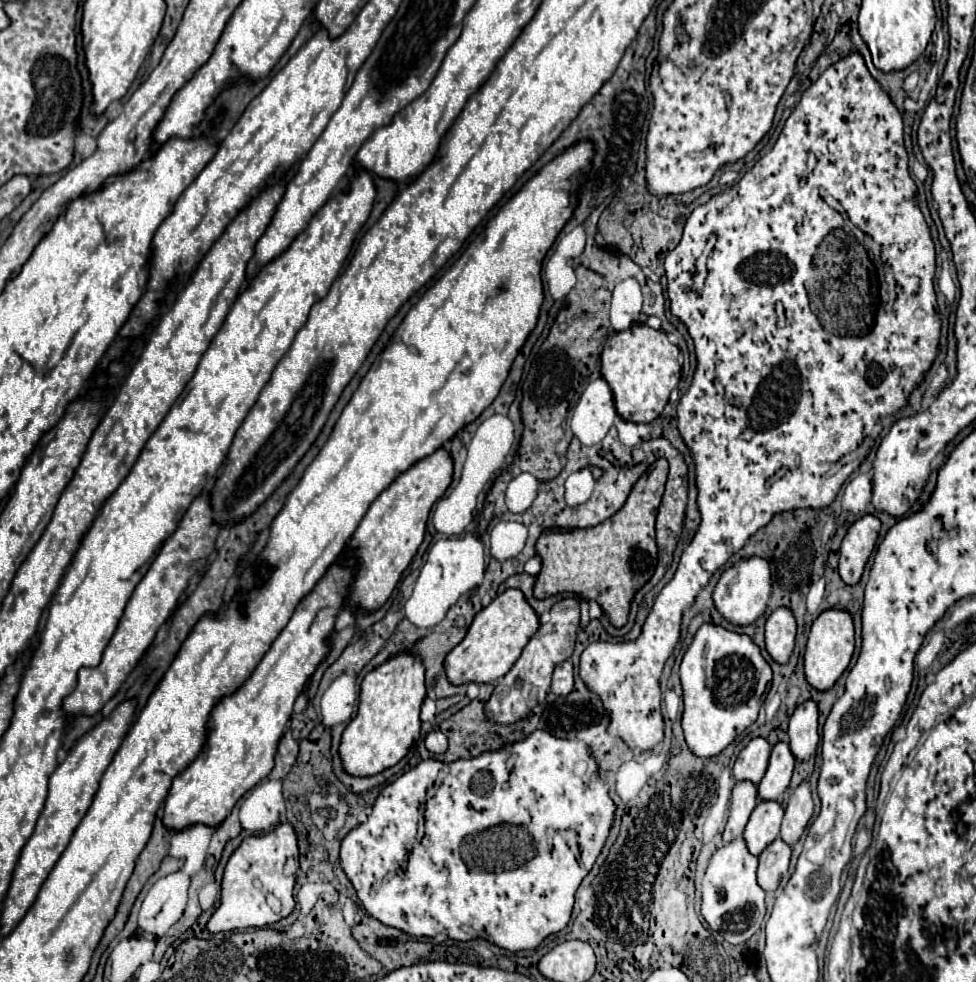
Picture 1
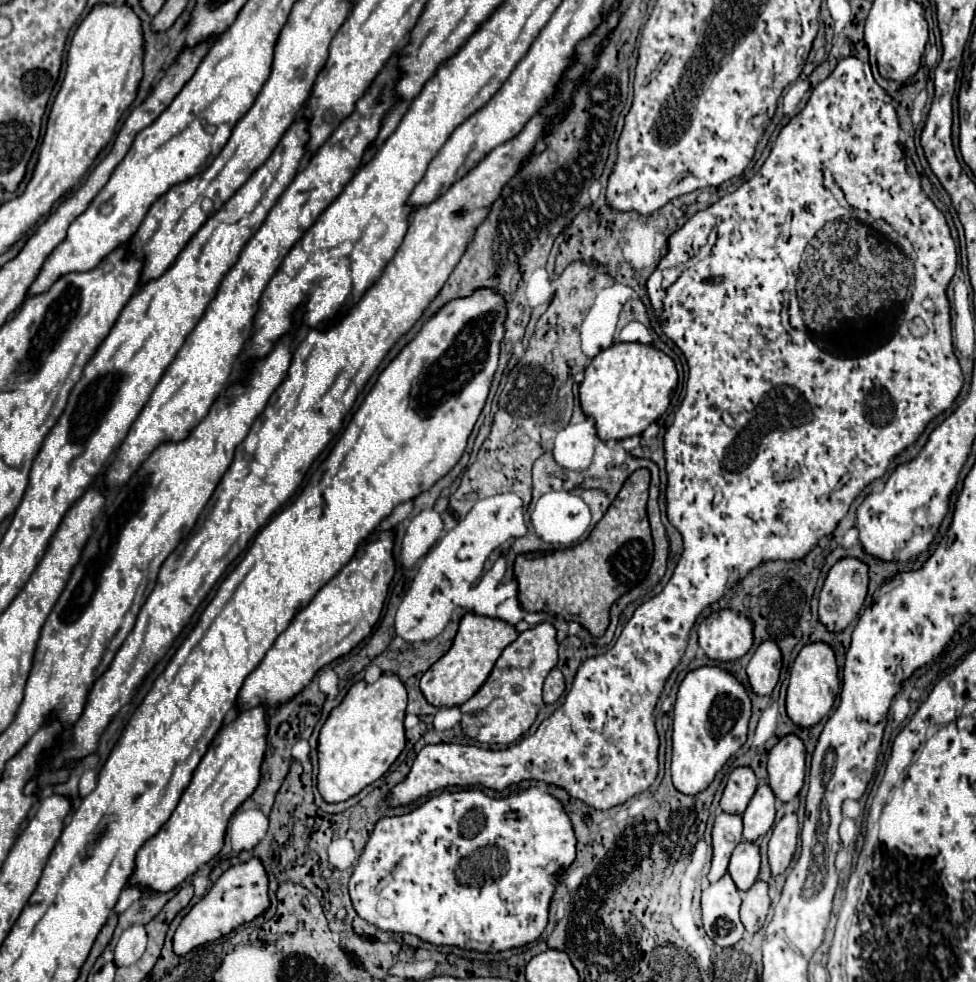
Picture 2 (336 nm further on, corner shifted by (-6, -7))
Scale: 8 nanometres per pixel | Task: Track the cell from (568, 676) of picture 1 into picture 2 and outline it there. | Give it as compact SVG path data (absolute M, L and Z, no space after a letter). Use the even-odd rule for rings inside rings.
M552 668L550 674L548 674L548 678L546 678L546 682L544 682L544 702L546 702L546 704L556 702L556 700L562 696L564 688L566 688L566 686L564 686L564 676L562 676L562 672L560 672L558 668Z

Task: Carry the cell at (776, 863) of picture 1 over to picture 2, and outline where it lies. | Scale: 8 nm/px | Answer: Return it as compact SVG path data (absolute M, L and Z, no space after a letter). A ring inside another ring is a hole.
M756 880L754 886L742 894L742 906L740 906L740 920L748 934L754 934L762 928L768 908L770 908L768 886L762 880Z

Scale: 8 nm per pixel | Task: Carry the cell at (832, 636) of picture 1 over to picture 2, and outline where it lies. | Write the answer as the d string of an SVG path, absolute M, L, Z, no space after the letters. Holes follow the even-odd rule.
M814 642L804 646L790 668L790 680L788 680L788 692L786 692L788 718L800 728L814 726L832 710L838 688L840 688L838 666L830 646L826 646L824 642Z

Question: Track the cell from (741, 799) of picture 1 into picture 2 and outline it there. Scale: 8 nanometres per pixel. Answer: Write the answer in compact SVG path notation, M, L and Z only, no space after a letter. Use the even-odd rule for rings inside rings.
M718 812L712 828L712 866L708 872L708 882L718 882L728 868L732 850L742 842L740 816Z

